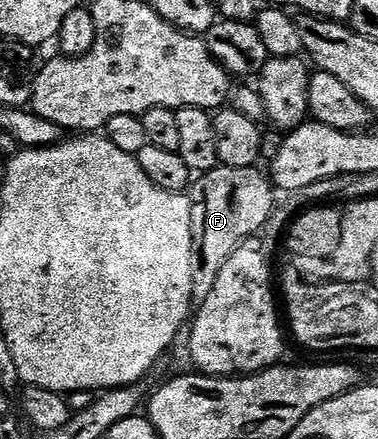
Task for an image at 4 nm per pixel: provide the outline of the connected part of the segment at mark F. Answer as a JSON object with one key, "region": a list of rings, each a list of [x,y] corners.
{"region":[[[218,165],[198,175],[197,181],[190,187],[191,227],[195,237],[195,267],[193,268],[194,301],[205,301],[209,292],[213,292],[213,284],[217,284],[217,276],[221,276],[221,268],[225,268],[225,260],[233,256],[237,247],[248,240],[264,225],[270,223],[272,214],[277,209],[276,187],[270,177],[263,174],[255,166],[229,167]]]}

